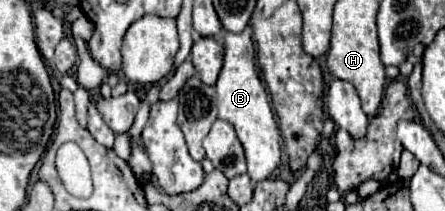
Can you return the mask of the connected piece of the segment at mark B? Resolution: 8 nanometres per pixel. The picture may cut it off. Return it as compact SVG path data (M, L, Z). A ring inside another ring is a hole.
M249 27L241 33L227 31L223 35L223 47L225 47L225 63L215 85L219 95L219 119L235 127L235 135L245 149L247 173L251 181L257 183L271 177L271 173L281 163L281 131L271 111L267 91L261 85L261 79L255 71L255 47L251 41Z

